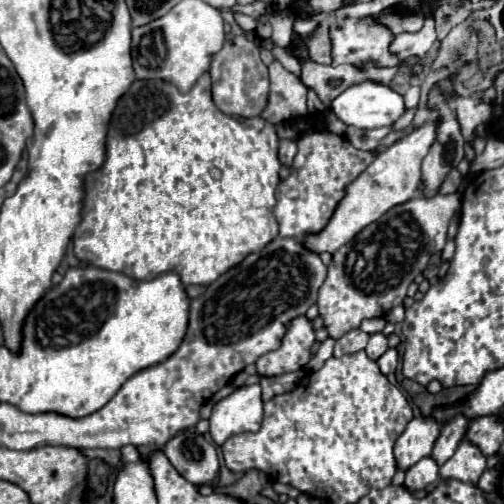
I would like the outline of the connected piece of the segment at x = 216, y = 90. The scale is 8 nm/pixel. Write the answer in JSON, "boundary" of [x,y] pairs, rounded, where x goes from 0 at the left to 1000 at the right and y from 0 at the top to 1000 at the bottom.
{"boundary":[[[468,69],[444,81],[440,101],[425,109],[417,129],[421,192],[437,220],[448,228],[508,232],[520,224],[532,200],[532,133],[516,117],[512,89],[488,69]]]}

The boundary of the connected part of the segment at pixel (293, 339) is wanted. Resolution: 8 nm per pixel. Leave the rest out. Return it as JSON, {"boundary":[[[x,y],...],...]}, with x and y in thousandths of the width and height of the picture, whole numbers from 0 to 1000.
{"boundary":[[[595,625],[575,637],[567,665],[560,669],[560,685],[508,716],[512,744],[563,744],[575,736],[599,732],[619,712],[619,681],[627,677],[623,641]]]}

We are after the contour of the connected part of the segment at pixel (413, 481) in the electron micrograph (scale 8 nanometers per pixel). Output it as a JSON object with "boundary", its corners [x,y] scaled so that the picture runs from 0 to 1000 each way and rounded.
{"boundary":[[[841,907],[806,935],[802,962],[813,974],[833,974],[833,970],[849,966],[853,958],[861,958],[865,950],[869,950],[869,919],[861,919],[857,907]]]}

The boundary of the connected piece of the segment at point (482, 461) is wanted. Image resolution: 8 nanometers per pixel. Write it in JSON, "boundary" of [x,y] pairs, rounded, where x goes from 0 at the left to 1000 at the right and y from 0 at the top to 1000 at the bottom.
{"boundary":[[[917,871],[905,899],[873,927],[873,946],[913,950],[925,958],[948,958],[964,931],[964,907],[929,871]]]}

